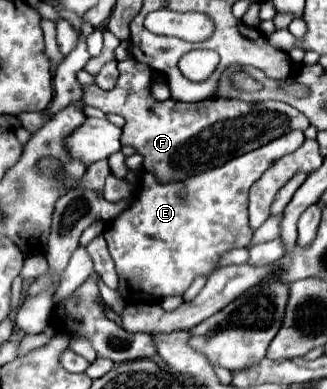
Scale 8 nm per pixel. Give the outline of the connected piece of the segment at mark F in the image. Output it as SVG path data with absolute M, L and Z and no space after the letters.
M133 59L119 63L119 75L121 79L111 91L103 91L95 85L85 85L83 101L87 105L99 107L105 113L117 113L127 121L123 127L121 145L131 145L139 155L143 155L143 171L153 173L161 183L183 181L195 173L203 173L243 153L249 153L273 141L275 137L281 137L283 133L289 133L293 129L305 131L309 127L309 121L303 117L303 113L279 101L249 103L223 97L213 97L197 103L173 99L157 101L149 89L153 81L151 69L145 63L137 63Z

